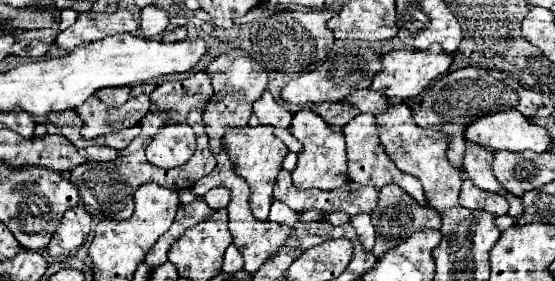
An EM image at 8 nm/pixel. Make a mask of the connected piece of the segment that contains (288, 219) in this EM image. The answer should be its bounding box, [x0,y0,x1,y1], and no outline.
[269,201,319,225]

